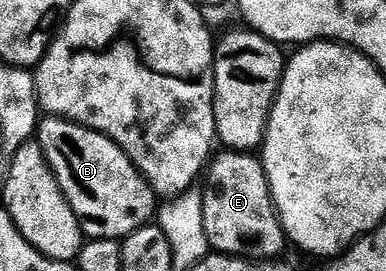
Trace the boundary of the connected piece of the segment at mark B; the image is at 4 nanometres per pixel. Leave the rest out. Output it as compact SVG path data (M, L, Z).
M45 116L40 119L35 131L35 140L43 148L45 159L57 178L59 188L71 204L81 220L81 233L90 239L115 238L124 240L134 234L141 226L150 225L152 216L159 206L158 195L153 193L149 183L145 181L137 166L125 153L114 144L109 137L97 130L88 130L78 122L70 122L67 118Z

